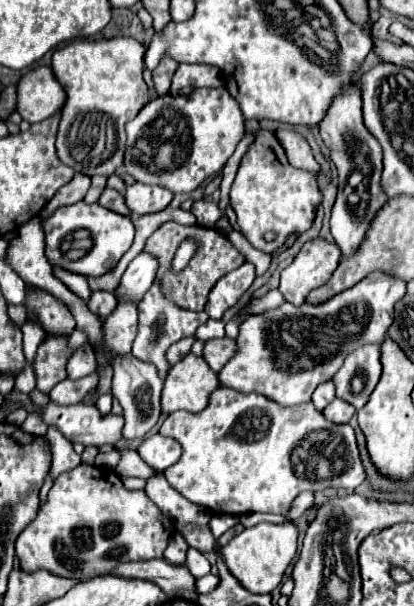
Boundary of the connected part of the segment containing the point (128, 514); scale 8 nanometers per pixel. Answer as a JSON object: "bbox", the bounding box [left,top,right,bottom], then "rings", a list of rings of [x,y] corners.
{"bbox":[16,464,174,582],"rings":[[[80,464],[56,478],[36,518],[16,538],[16,558],[22,570],[46,568],[84,582],[122,562],[162,558],[174,532],[170,518],[142,490],[126,490],[116,472]]]}

